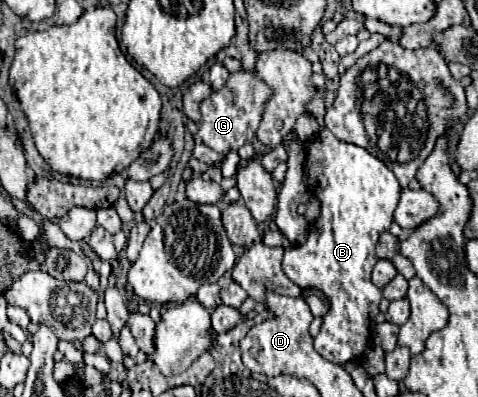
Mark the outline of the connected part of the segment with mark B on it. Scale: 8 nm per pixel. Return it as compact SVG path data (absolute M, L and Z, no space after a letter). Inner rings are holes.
M316 88L306 106L306 112L320 124L318 136L308 142L306 168L308 188L322 202L322 212L310 226L306 244L286 248L282 268L300 288L320 288L328 296L330 310L324 316L320 334L314 338L314 348L326 360L346 364L364 354L376 326L374 318L378 314L382 290L370 280L372 268L378 262L374 248L380 234L392 224L392 214L398 206L402 188L384 162L356 144L340 142L324 126L324 114L328 104L332 104L332 96L332 90Z

